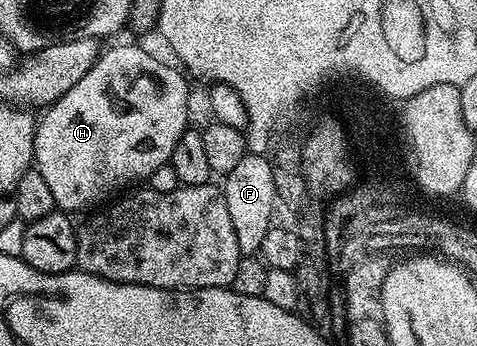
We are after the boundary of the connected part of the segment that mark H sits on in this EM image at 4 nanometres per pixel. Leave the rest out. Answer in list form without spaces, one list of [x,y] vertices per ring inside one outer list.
[[[116,46],[113,50],[105,49],[90,68],[90,72],[86,72],[86,76],[82,76],[82,80],[78,80],[78,84],[74,84],[74,88],[70,88],[70,92],[66,92],[58,101],[47,107],[41,113],[44,115],[39,115],[36,124],[36,135],[34,136],[34,148],[32,149],[34,169],[40,173],[42,180],[46,180],[46,185],[50,188],[50,196],[54,196],[57,207],[61,211],[91,211],[93,208],[107,203],[113,196],[119,195],[121,191],[128,188],[123,188],[123,186],[128,186],[131,182],[143,183],[154,172],[154,168],[162,168],[171,163],[174,144],[178,144],[178,140],[185,130],[189,129],[186,100],[190,89],[190,82],[187,82],[189,79],[175,65],[172,66],[167,66],[162,59],[155,58],[150,51],[143,50],[140,46]]]

